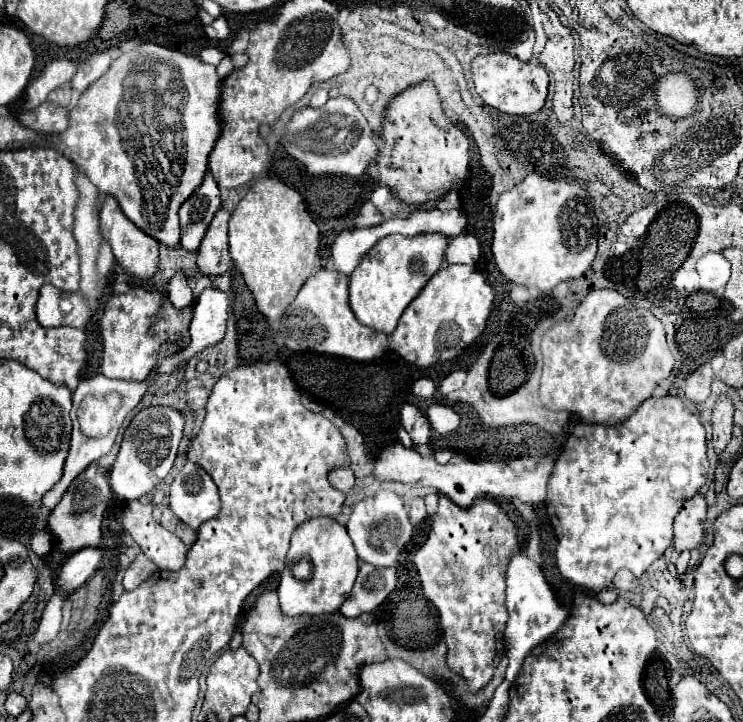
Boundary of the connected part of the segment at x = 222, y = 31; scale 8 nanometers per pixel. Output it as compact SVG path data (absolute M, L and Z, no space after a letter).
M220 15L220 17L218 17L218 19L214 19L210 25L206 25L206 27L204 27L204 31L206 31L206 35L213 40L224 40L228 37L228 33L230 33L228 23L226 23L226 17L224 17L224 15Z

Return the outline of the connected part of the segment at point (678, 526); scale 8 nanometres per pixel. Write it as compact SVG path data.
M694 495L684 503L674 521L674 547L678 553L696 549L704 535L706 501L704 495Z

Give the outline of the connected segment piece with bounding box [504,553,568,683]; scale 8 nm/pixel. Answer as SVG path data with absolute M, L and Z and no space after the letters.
M514 553L506 569L506 609L508 609L508 621L504 631L504 645L506 645L506 657L510 659L510 665L506 669L506 681L512 683L520 673L526 655L564 625L568 611L556 601L552 589L544 579L540 565L522 553Z

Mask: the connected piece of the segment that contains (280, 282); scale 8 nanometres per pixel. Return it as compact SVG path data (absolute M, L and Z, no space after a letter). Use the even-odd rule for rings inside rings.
M260 179L250 191L230 217L230 257L252 291L256 307L262 309L268 323L274 323L320 265L318 225L308 215L300 193L280 179Z

